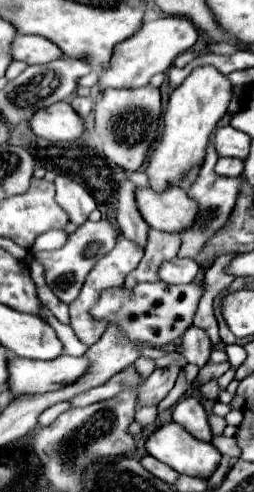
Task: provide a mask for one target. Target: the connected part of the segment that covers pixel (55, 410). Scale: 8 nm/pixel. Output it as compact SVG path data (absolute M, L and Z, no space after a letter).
M58 402L58 404L50 406L48 410L44 410L44 412L40 414L40 420L38 420L38 422L44 424L44 426L46 426L46 424L52 424L62 412L66 412L66 410L70 410L70 408L72 408L72 406L70 406L68 402Z

